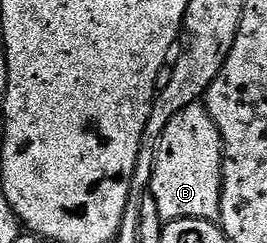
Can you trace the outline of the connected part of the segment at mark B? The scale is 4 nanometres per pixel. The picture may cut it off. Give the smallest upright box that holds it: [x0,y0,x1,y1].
[151,102,224,223]

